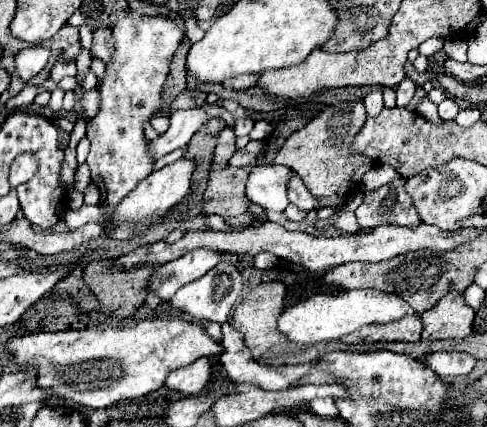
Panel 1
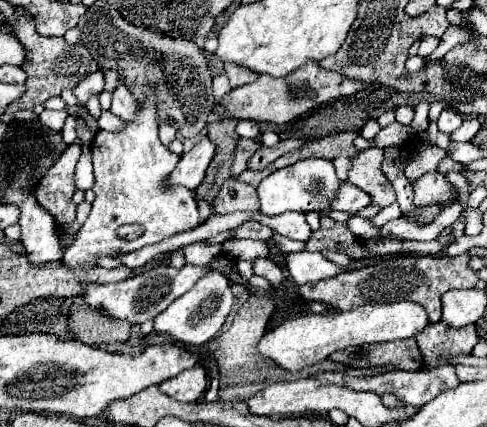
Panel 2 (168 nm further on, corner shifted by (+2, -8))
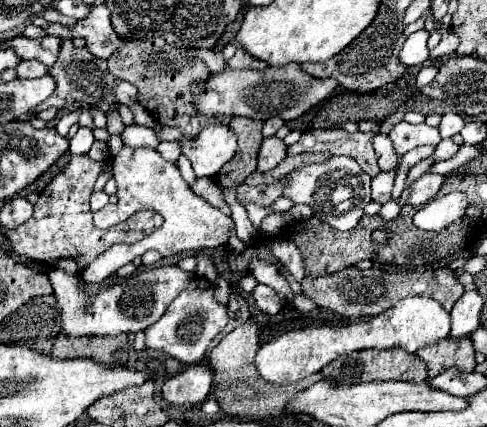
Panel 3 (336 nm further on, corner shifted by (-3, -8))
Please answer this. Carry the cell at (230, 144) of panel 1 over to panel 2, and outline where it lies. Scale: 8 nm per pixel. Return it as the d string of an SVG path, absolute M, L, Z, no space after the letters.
M240 138L238 140L238 146L234 150L234 164L232 164L232 176L238 176L246 170L246 162L248 158L260 148L260 144L256 144L254 140L246 140L246 138Z

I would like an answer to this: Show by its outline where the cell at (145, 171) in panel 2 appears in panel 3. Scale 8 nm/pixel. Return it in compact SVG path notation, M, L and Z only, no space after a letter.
M125 146L119 156L113 158L113 178L117 182L117 204L107 204L105 208L97 210L93 214L95 226L107 228L115 226L119 222L125 222L131 214L139 210L155 210L159 212L165 222L159 230L135 244L117 244L105 250L97 260L93 260L85 270L83 270L83 280L91 284L101 284L105 278L109 278L113 272L117 272L121 266L133 262L138 256L142 256L149 250L157 250L163 256L173 256L179 252L189 252L189 250L207 250L207 248L217 248L227 244L233 228L231 216L223 214L219 208L211 206L205 202L201 196L197 196L187 182L181 178L181 172L175 164L165 162L157 150L151 148L129 148Z

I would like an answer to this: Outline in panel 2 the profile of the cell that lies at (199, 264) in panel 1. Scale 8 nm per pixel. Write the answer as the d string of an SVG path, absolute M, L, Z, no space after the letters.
M186 264L184 268L176 270L172 266L156 266L146 270L144 274L138 274L134 278L128 278L124 282L118 284L106 284L106 286L88 286L84 292L84 300L90 308L104 308L110 316L120 318L120 320L128 320L132 324L142 324L146 320L156 318L162 310L166 310L170 306L170 302L174 302L176 298L180 298L184 292L188 292L204 274L208 272L208 268L204 266L192 266Z

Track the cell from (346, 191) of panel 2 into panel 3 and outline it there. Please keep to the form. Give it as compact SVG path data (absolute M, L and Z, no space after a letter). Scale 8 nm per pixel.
M397 168L391 172L381 172L379 176L373 178L371 182L371 198L385 204L387 200L391 200L391 192L393 192L393 184L395 184L395 176L397 176Z

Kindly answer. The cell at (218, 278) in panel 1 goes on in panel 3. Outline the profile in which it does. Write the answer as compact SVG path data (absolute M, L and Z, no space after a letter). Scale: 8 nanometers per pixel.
M195 276L191 280L191 284L187 286L187 290L183 290L179 294L179 298L175 298L167 312L145 330L145 346L153 348L153 350L161 350L171 358L177 358L183 364L197 364L207 346L211 344L211 340L221 332L221 328L227 324L229 314L227 314L227 306L219 304L213 296L215 286L207 280L207 278L199 278Z

